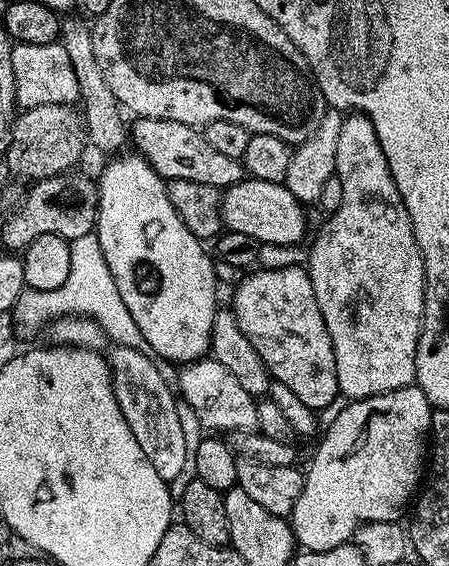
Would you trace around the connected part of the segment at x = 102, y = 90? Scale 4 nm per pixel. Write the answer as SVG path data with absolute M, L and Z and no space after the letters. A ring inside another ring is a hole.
M64 17L61 23L60 43L69 55L72 66L75 69L75 76L79 81L81 94L81 110L85 118L86 135L90 145L93 145L106 156L114 155L122 148L125 140L128 141L129 130L127 122L123 120L124 111L117 99L107 86L103 72L99 69L98 59L95 58L93 33L90 25L79 18Z

